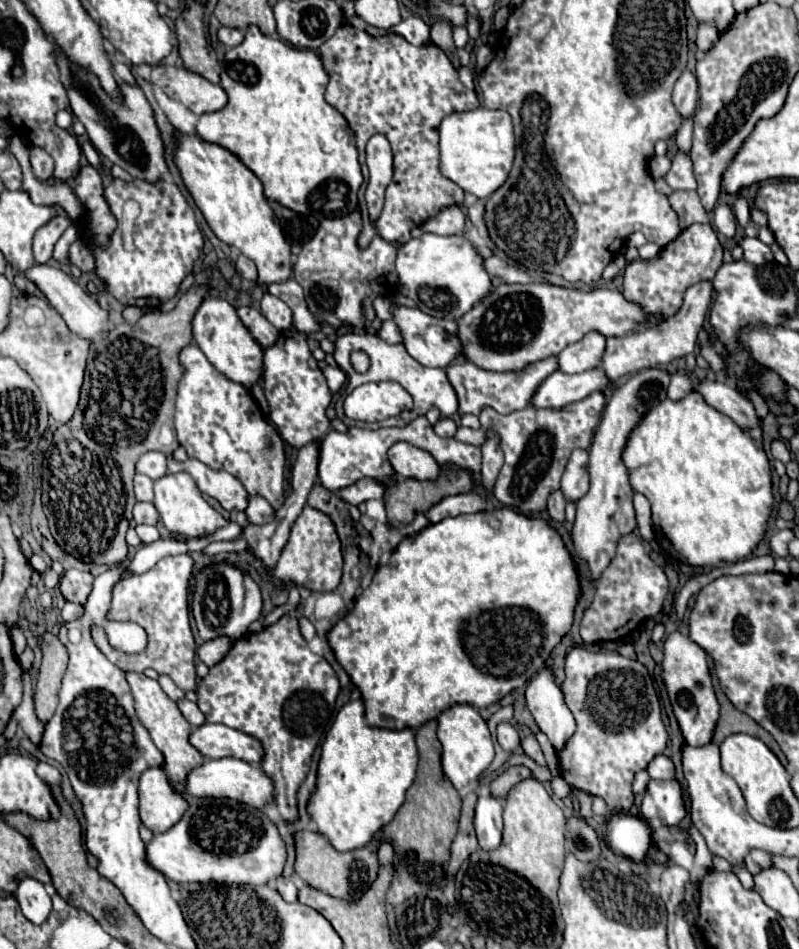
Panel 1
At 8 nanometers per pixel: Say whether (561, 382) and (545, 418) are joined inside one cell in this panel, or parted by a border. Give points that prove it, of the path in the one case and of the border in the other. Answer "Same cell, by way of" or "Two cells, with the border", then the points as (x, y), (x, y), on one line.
Two cells, with the border (531, 404), (540, 408), (562, 409), (571, 403), (586, 399), (594, 392), (607, 394)

